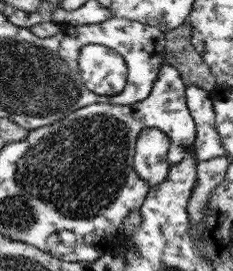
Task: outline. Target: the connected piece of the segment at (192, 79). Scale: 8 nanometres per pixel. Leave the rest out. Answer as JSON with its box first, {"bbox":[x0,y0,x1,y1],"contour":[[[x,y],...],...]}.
{"bbox":[164,22,216,91],"contour":[[[189,22],[164,32],[166,45],[164,57],[166,63],[174,66],[186,86],[196,86],[212,91],[216,87],[216,78],[192,45],[192,30]]]}

